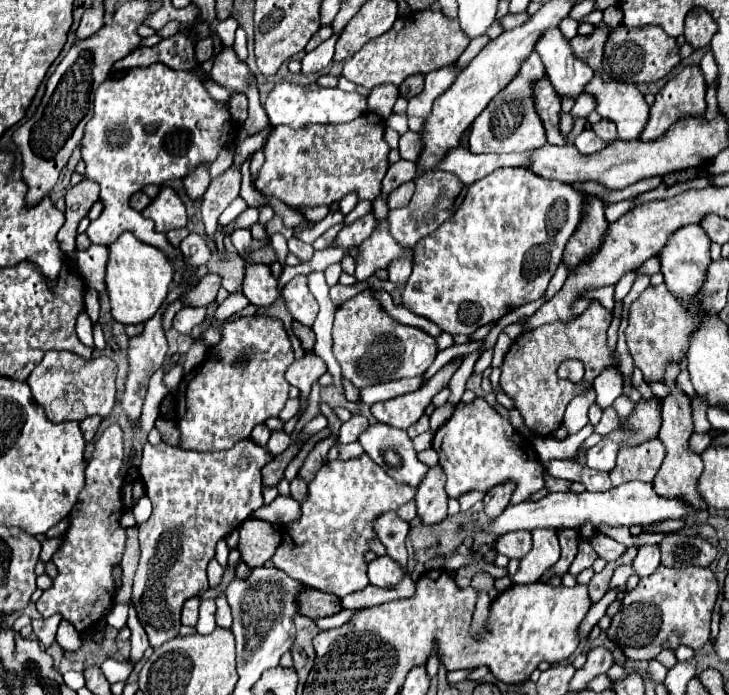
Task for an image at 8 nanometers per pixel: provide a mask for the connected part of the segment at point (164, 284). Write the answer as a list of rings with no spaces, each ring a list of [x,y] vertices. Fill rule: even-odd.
[[[128,231],[122,233],[114,243],[108,245],[106,293],[110,297],[112,317],[120,323],[144,323],[146,319],[150,319],[158,311],[160,303],[166,299],[172,275],[174,269],[164,251],[138,241]]]

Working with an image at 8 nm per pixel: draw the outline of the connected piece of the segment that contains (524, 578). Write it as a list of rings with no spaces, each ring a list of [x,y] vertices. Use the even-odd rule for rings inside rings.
[[[534,529],[534,547],[520,561],[518,573],[512,577],[514,583],[536,583],[560,559],[560,545],[556,529]]]

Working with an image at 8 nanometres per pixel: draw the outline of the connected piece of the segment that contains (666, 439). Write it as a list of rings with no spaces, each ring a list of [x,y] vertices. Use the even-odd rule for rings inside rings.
[[[672,363],[672,367],[668,367],[668,379],[664,379],[664,383],[672,389],[672,393],[662,401],[662,427],[658,433],[658,439],[664,443],[666,449],[666,457],[662,461],[660,471],[656,473],[654,479],[654,491],[662,497],[674,497],[674,499],[682,499],[684,503],[688,503],[694,509],[706,509],[704,499],[700,497],[696,485],[698,485],[698,477],[704,469],[702,459],[698,453],[694,453],[688,445],[692,433],[694,433],[694,425],[692,425],[692,407],[690,407],[690,397],[686,397],[684,393],[680,393],[676,389],[676,375],[680,373],[680,365]]]

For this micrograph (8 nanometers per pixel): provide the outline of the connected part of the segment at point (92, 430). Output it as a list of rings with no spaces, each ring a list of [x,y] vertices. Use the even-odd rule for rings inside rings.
[[[88,417],[88,419],[84,419],[82,423],[80,423],[80,431],[82,431],[82,435],[84,435],[84,439],[86,441],[92,441],[94,439],[94,435],[96,435],[96,429],[100,427],[100,417]]]

